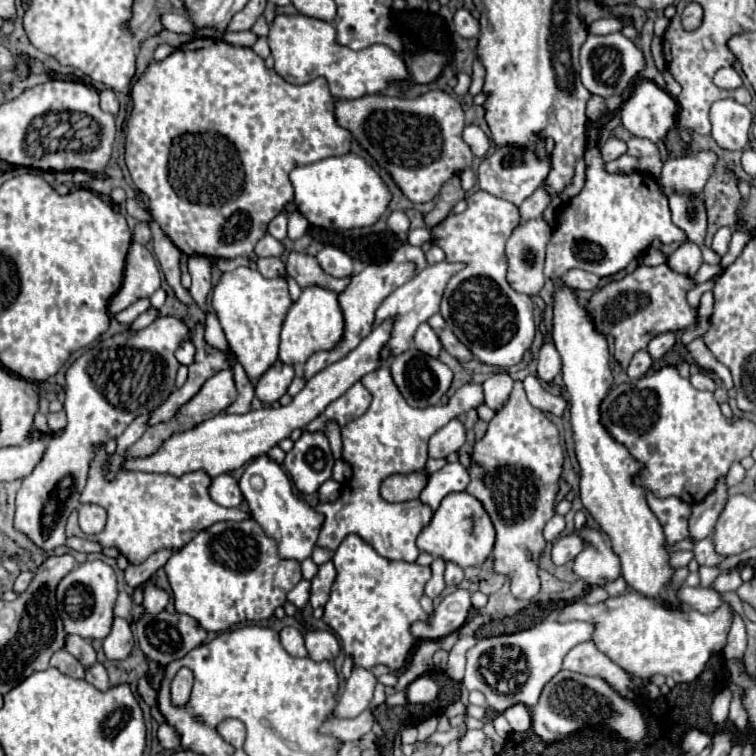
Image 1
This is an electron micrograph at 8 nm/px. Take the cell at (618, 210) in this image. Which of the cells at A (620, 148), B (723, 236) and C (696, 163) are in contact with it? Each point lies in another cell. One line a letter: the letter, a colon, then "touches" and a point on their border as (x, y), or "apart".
A: touches (599, 155)
B: apart
C: touches (660, 188)

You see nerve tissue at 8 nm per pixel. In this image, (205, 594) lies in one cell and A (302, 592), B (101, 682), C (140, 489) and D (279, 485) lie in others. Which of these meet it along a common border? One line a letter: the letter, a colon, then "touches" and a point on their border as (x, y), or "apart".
A: touches (292, 588)
B: apart
C: touches (206, 529)
D: touches (274, 541)

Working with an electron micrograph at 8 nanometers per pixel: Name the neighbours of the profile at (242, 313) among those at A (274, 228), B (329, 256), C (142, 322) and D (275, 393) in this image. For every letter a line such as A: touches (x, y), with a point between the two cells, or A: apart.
A: apart
B: apart
C: apart
D: touches (266, 370)

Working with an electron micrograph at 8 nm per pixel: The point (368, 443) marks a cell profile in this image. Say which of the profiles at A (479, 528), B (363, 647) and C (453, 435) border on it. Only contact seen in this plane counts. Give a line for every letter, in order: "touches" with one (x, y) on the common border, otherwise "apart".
A: touches (420, 531)
B: touches (374, 549)
C: touches (437, 431)

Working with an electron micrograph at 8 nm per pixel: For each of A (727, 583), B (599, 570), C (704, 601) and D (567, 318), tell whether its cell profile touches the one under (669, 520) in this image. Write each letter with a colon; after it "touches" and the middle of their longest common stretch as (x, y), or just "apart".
A: apart
B: apart
C: apart
D: touches (655, 516)

